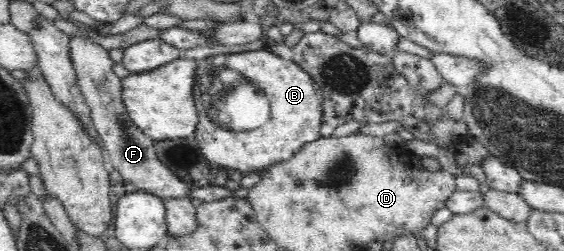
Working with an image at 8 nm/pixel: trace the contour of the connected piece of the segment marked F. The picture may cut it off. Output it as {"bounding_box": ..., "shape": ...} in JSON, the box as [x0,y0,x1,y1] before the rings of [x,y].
{"bounding_box":[70,36,191,199],"shape":[[[73,36],[70,40],[70,56],[78,86],[91,109],[92,120],[96,126],[96,132],[100,134],[103,147],[106,148],[114,169],[121,173],[124,180],[136,185],[138,191],[152,193],[152,195],[166,199],[190,198],[191,189],[175,173],[172,173],[164,163],[156,156],[154,140],[140,132],[138,127],[128,118],[126,108],[122,100],[121,80],[113,73],[113,61],[109,51],[101,45],[88,40],[86,36]]]}

